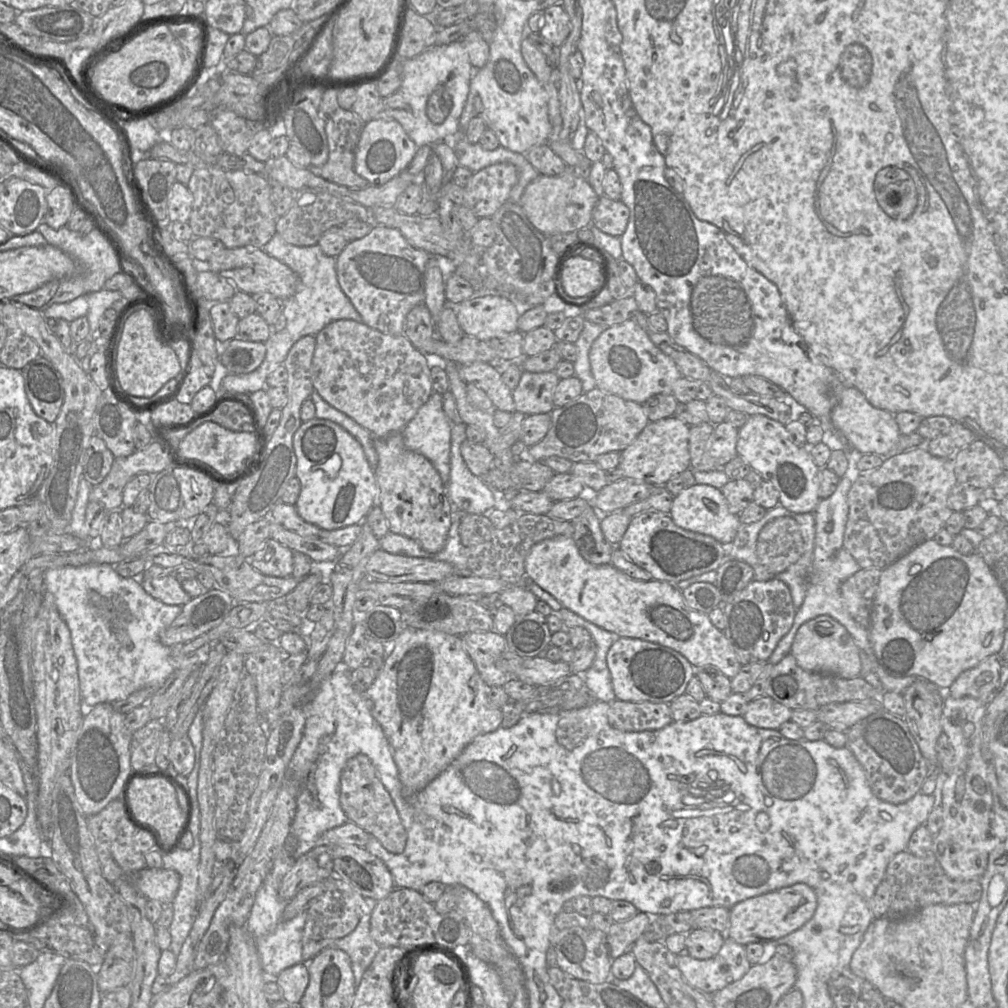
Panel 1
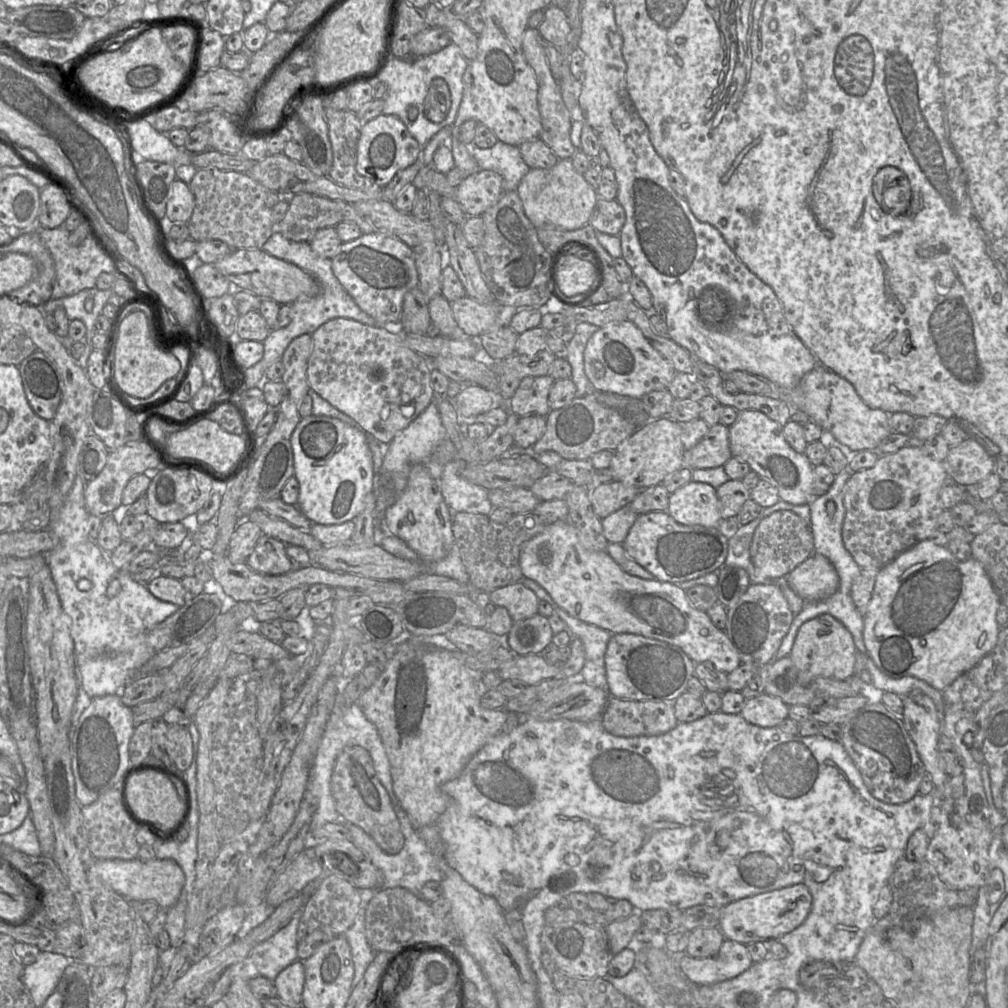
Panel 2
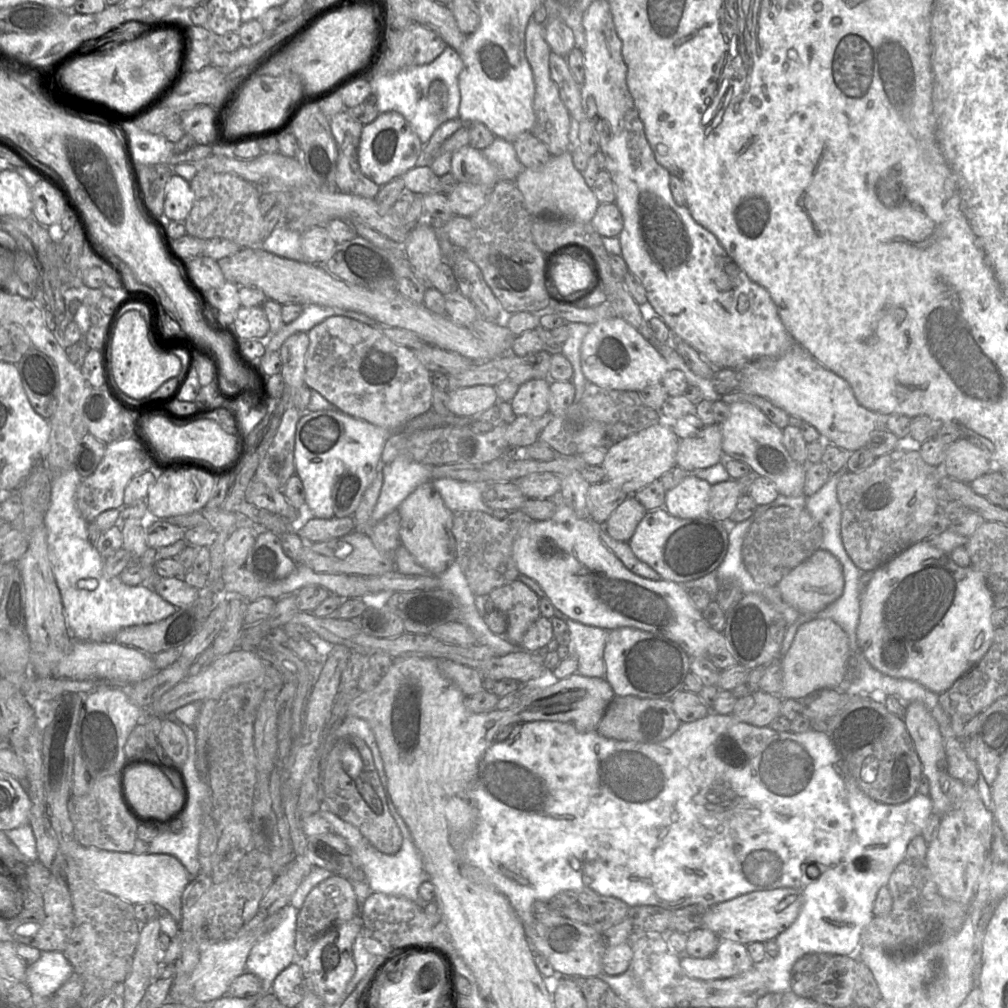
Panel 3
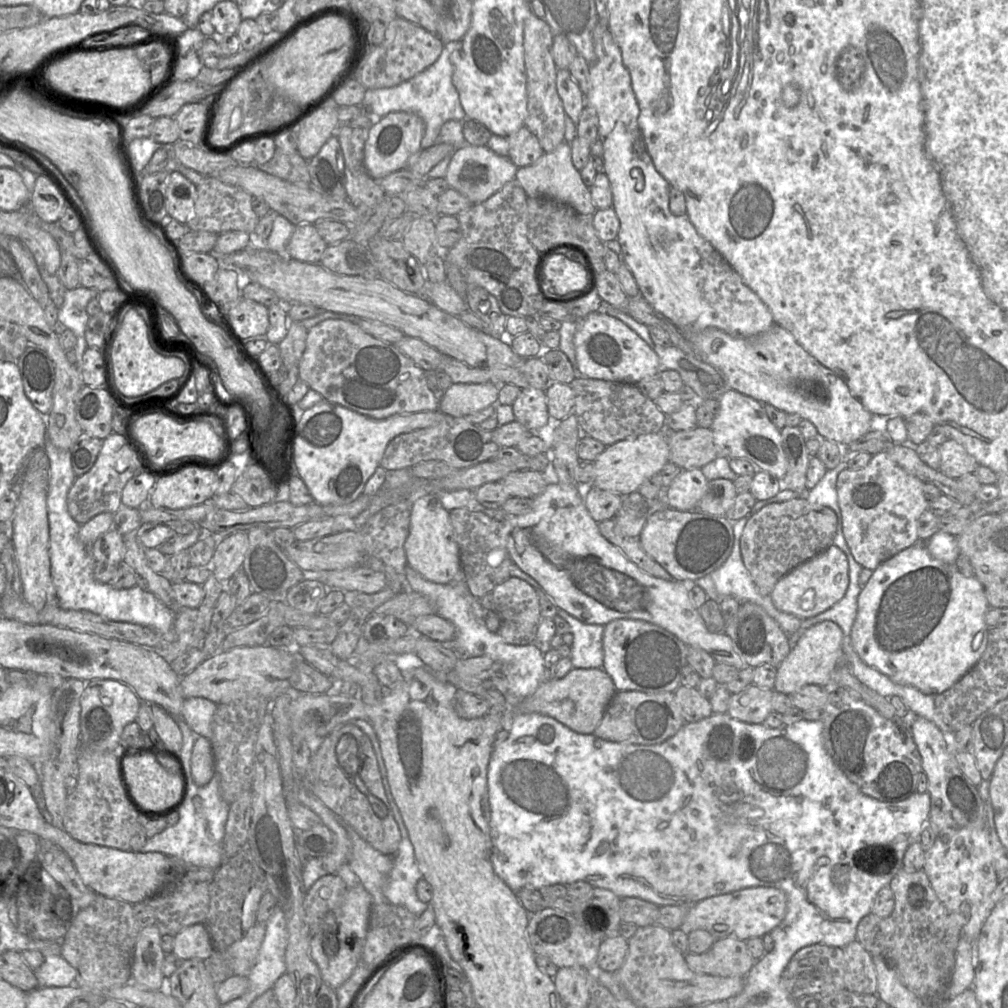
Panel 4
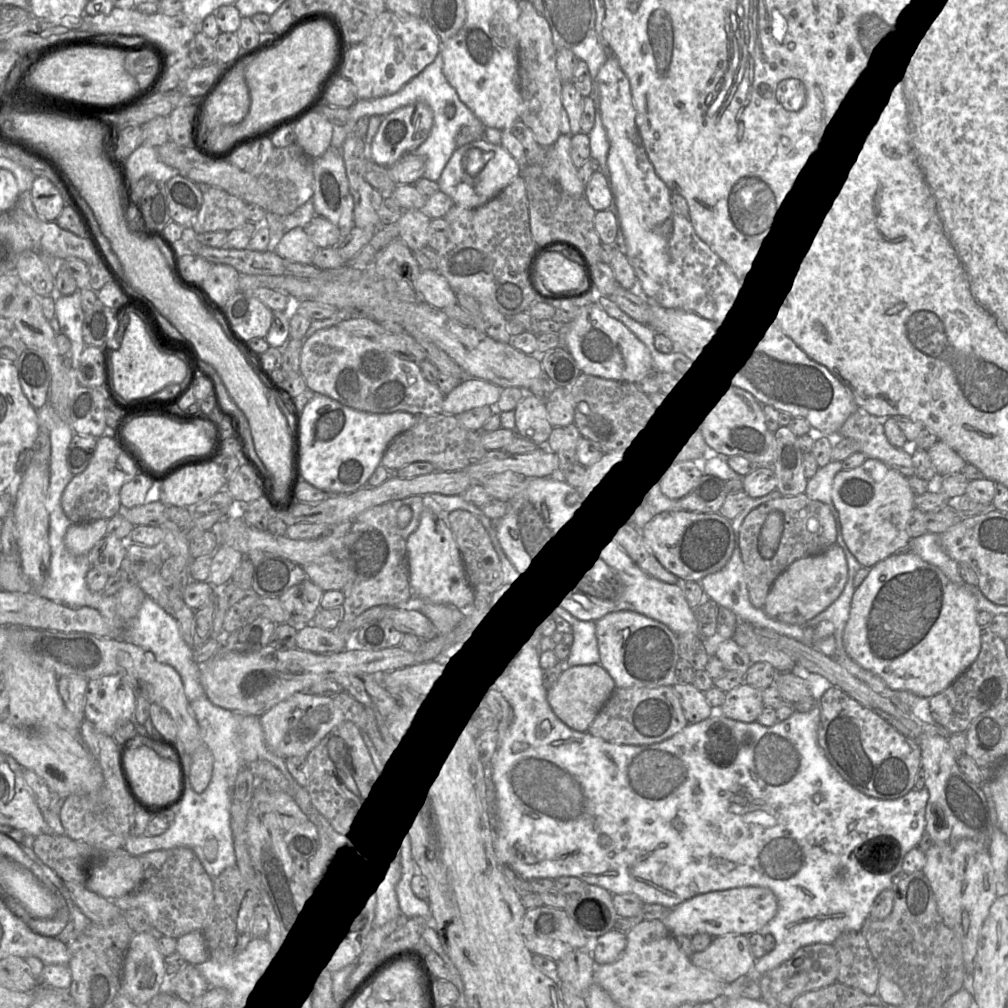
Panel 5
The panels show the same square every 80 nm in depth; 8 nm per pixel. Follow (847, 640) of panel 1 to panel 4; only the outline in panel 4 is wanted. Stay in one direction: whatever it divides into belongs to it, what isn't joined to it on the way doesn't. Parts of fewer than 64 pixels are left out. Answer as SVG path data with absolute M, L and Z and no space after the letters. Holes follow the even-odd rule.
M822 621L808 628L777 667L773 689L790 695L806 685L824 687L830 682L834 682L834 671L841 663L843 656L842 642L843 631L833 621Z

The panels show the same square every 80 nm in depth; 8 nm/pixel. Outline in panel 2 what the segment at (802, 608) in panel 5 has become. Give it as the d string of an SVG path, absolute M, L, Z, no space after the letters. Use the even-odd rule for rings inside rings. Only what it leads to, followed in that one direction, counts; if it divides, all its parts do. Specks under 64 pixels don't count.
M813 553L787 576L789 587L805 602L826 599L839 588L840 580L833 564L823 555Z

